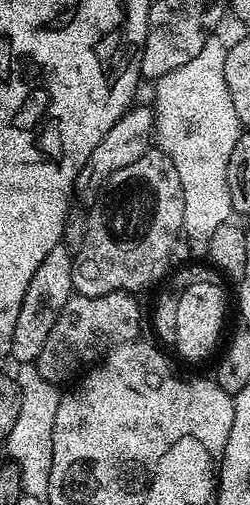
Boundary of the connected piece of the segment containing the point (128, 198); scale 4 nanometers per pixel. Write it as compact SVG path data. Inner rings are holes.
M147 151L128 167L113 173L89 209L90 214L84 217L84 243L72 257L70 274L77 296L139 291L167 276L166 264L174 240L183 232L184 219L184 191L169 155Z

